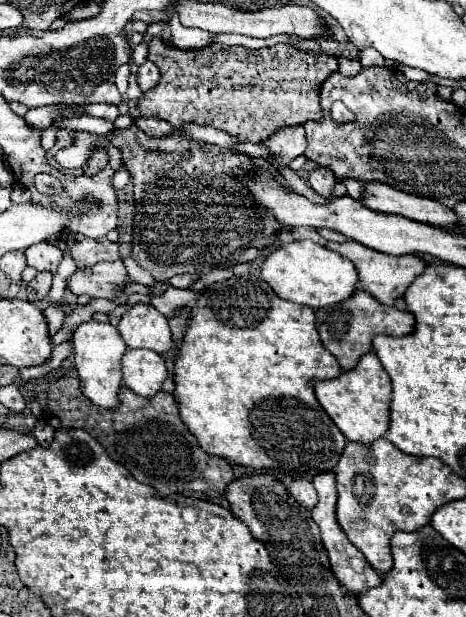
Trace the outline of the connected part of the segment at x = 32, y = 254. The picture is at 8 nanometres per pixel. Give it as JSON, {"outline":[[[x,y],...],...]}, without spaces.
{"outline":[[[40,242],[34,244],[30,248],[24,250],[28,266],[36,268],[36,270],[48,270],[48,272],[56,272],[60,260],[62,260],[62,250],[50,242]]]}

